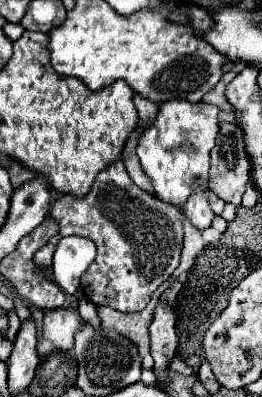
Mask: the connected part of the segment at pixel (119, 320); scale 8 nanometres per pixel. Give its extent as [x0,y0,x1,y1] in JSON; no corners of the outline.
[98,283,168,369]

